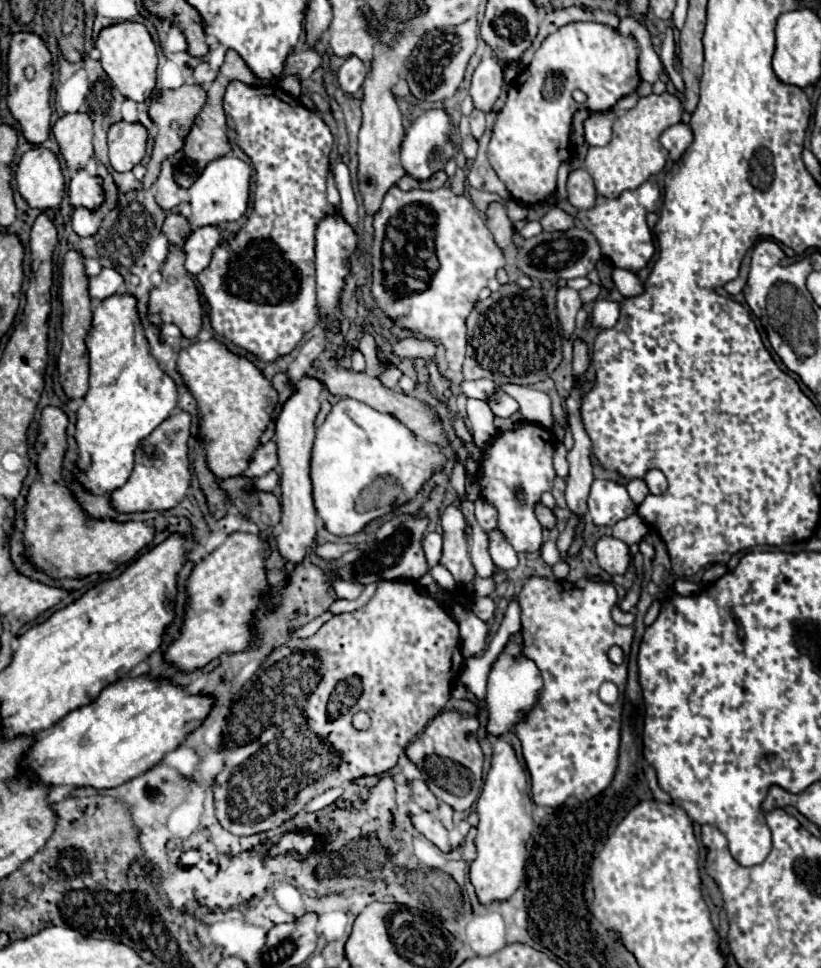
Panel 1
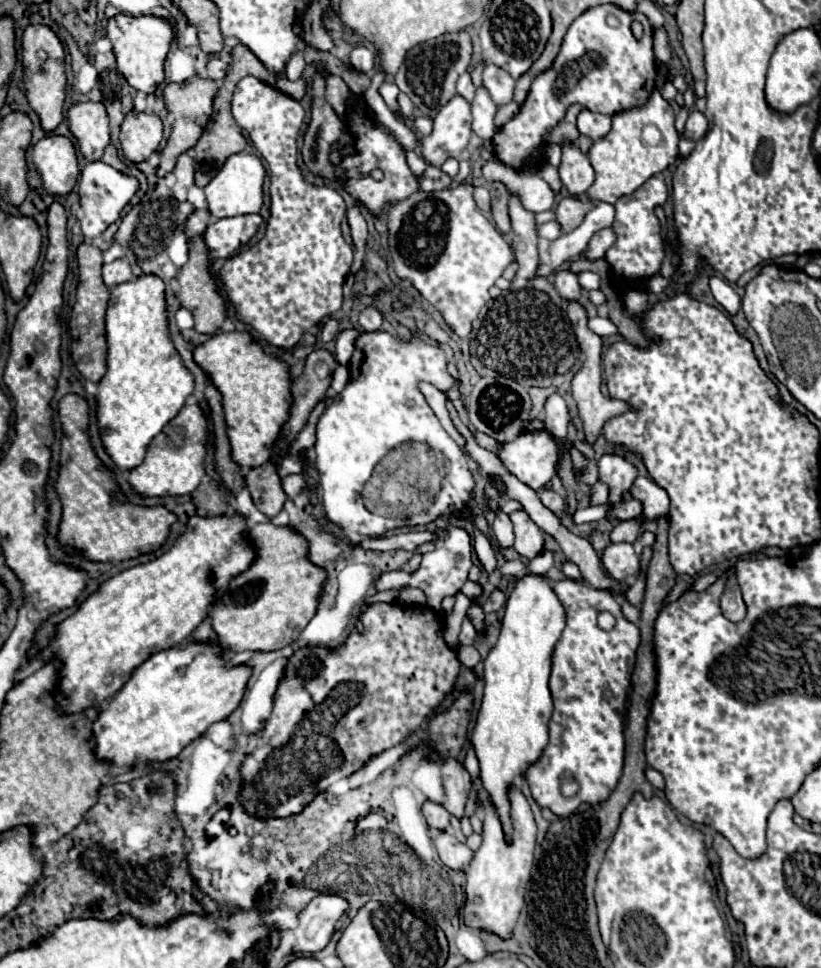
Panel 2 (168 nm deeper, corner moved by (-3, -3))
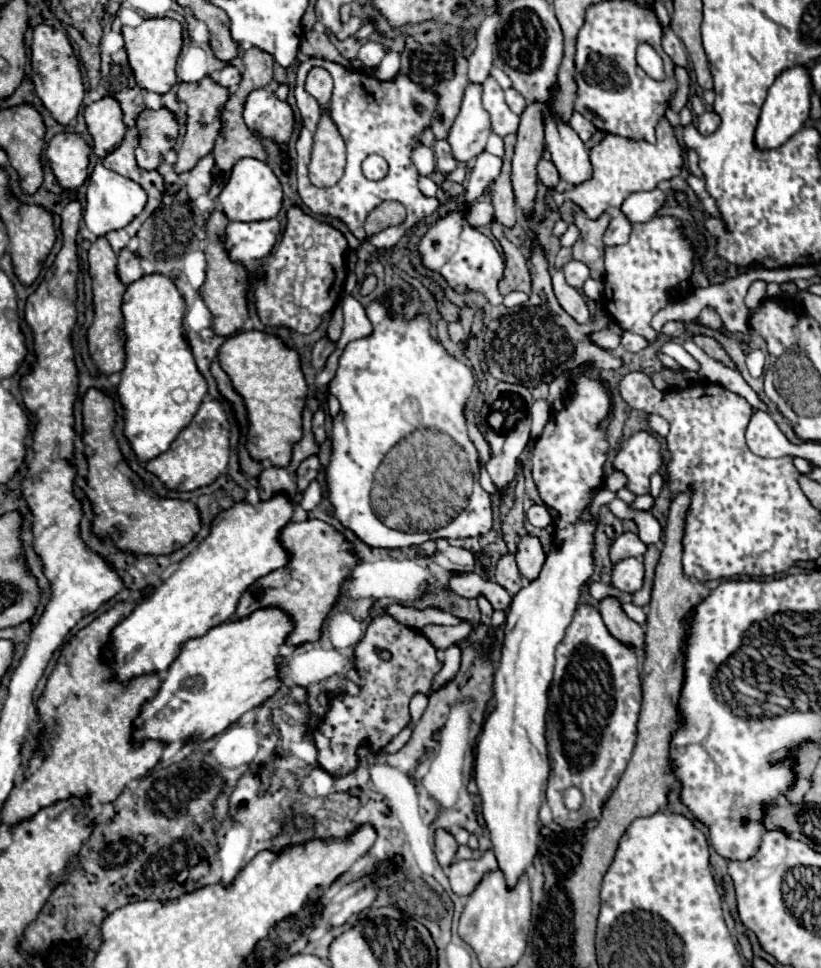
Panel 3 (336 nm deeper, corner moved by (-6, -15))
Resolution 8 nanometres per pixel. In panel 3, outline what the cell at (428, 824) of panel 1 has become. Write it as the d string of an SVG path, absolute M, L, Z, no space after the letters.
M484 852L484 856L480 860L456 860L454 864L450 864L448 868L444 868L452 892L458 896L470 896L470 892L474 892L474 888L480 884L480 880L488 874L496 870L496 858L492 852Z

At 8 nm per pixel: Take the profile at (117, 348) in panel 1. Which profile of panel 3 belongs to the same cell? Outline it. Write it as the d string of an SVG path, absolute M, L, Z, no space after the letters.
M148 274L136 280L124 294L122 312L128 338L118 396L126 410L124 434L142 462L148 462L170 448L208 394L208 382L198 370L192 348L184 336L184 310L184 296L176 284L162 274Z

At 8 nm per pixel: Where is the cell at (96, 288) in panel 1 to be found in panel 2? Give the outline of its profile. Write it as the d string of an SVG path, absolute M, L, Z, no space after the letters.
M123 258L113 260L111 264L103 266L103 282L107 288L113 288L115 284L123 284L129 280L133 280L133 272L131 272L131 266Z

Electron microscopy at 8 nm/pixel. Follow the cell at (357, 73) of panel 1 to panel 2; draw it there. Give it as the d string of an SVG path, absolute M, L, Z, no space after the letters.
M359 46L359 48L353 48L351 50L351 60L349 60L349 66L353 70L359 70L359 72L365 72L369 74L375 66L375 54L373 50L365 48L365 46Z

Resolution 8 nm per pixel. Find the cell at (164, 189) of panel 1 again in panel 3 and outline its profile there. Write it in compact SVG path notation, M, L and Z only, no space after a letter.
M204 156L188 174L186 186L190 200L196 200L202 194L208 194L212 186L212 168L214 168L214 156Z

